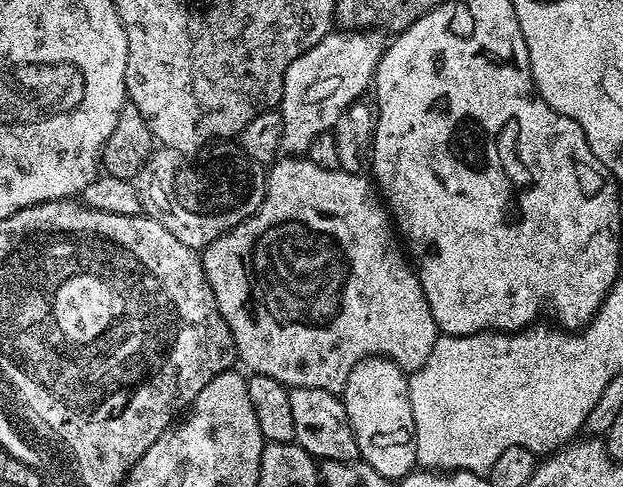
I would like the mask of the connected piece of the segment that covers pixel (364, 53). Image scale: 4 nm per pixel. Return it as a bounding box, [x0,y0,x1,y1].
[280,31,384,154]

